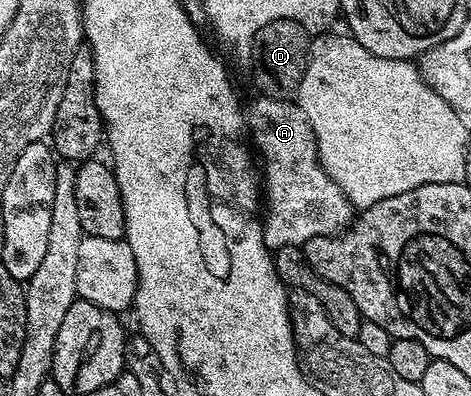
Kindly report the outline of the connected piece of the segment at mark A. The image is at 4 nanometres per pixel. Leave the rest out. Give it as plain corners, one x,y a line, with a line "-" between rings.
257,97
257,100
253,103
253,108
250,109
250,111
247,111
247,131
248,134
253,134
253,143
252,146
255,148
257,146
257,151
259,154
261,154
261,159
263,162
265,162
265,179
263,175
263,199
265,202
265,199
267,202
269,202
269,212
266,213
266,215
263,215
263,230
265,232
265,246
270,249
276,249
278,247
282,247
283,245
304,245
307,241
311,241
315,237
319,237
320,235
336,235
342,231
345,230
346,227
349,226
351,220
354,218
355,215
355,208
352,203
349,202
349,198
346,197
345,194
341,192
339,189
339,185
335,185
335,181
331,178
329,174
326,173
325,167
323,164
321,164
321,159
317,156
317,142
315,141
315,133
311,129
311,125
307,121
307,117
304,115
304,113
301,111
300,107
297,106
296,102
293,101
286,101
283,99
270,99
268,97

